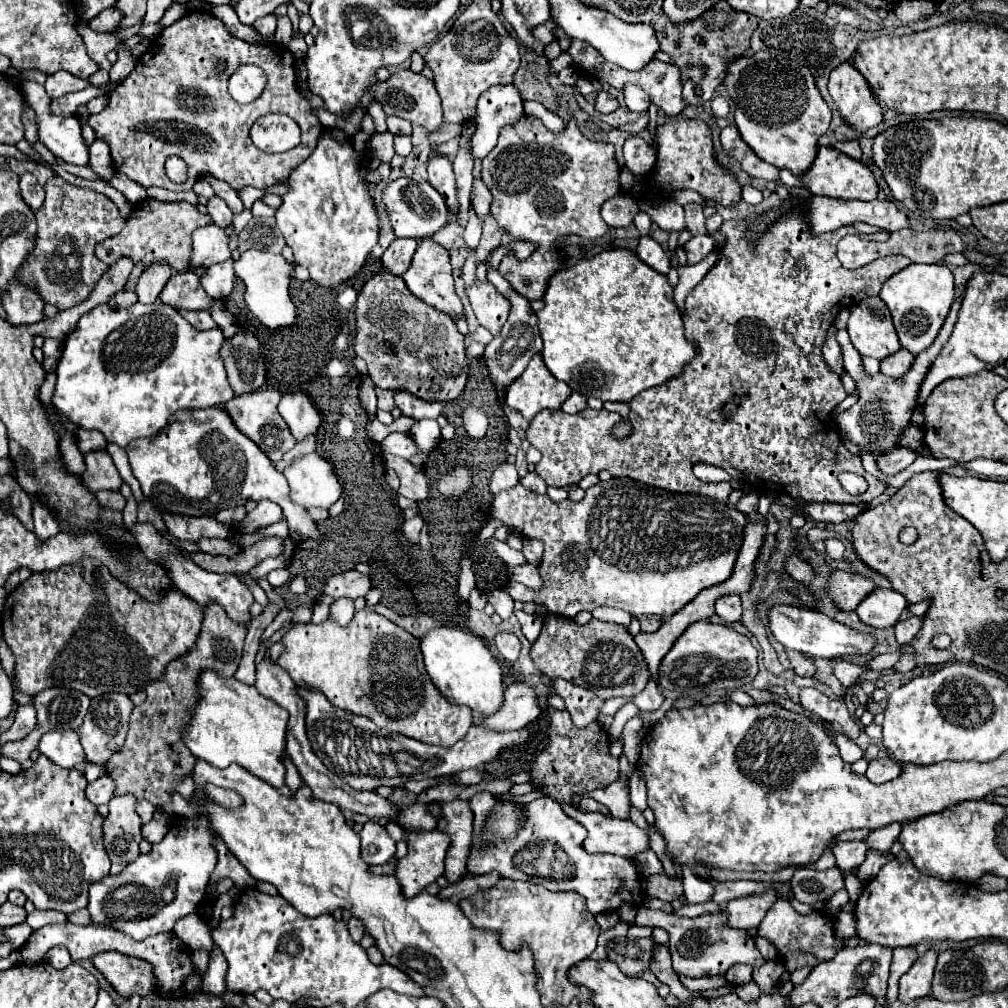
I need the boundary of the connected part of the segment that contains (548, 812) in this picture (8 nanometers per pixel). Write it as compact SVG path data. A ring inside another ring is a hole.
M479 792L469 800L469 806L475 814L473 848L467 858L469 872L483 874L497 870L503 878L533 880L551 892L577 892L585 898L587 910L595 916L603 912L617 912L623 904L639 906L643 902L641 874L637 872L635 860L613 854L587 854L583 850L587 830L577 820L569 818L555 800L539 798L529 802L525 806L527 824L519 836L507 842L493 842L489 846L479 844L479 834L483 832L485 818L495 806L495 798L489 792Z

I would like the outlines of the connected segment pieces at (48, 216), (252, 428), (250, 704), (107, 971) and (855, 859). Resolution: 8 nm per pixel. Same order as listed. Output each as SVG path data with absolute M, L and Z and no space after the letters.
M51 178L45 184L45 202L37 216L37 246L31 258L23 264L19 280L37 286L45 304L55 304L59 310L71 308L93 290L95 282L107 272L107 264L95 258L95 246L123 230L125 220L119 208L103 194L89 188L79 188L63 178Z
M263 388L263 390L257 390L255 394L235 396L231 402L223 404L223 408L231 414L235 426L237 426L243 434L247 434L247 436L269 456L269 460L273 460L273 462L279 462L279 460L283 458L283 454L295 446L295 438L291 436L289 426L285 424L285 420L283 420L283 418L279 416L279 412L277 412L279 398L281 398L281 396L279 396L277 390Z
M203 670L197 682L197 706L191 710L191 722L181 736L195 758L203 758L215 768L239 764L279 788L285 784L285 732L287 710L263 698L255 686L247 686L235 678L223 678L215 670Z
M101 952L93 958L93 966L123 998L129 998L133 994L147 996L155 990L153 966L145 960L119 952Z
M851 840L851 842L839 842L833 848L837 866L841 870L855 870L861 866L861 862L865 860L865 852L867 852L867 844L863 840Z

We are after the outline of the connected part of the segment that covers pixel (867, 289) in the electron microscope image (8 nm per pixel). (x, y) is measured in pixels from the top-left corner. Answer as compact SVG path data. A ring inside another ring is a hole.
M785 200L779 208L782 211L779 222L775 222L775 226L771 226L767 230L767 236L763 236L759 240L759 244L751 244L747 242L745 238L745 228L755 220L755 218L747 218L747 220L729 220L729 222L723 222L721 230L725 230L725 246L723 246L723 252L719 256L719 262L707 272L707 276L689 292L687 296L687 302L685 302L685 312L683 312L683 324L685 324L685 338L693 344L695 348L695 358L683 366L681 374L677 378L669 378L663 386L655 386L651 390L643 390L643 394L637 394L629 404L631 404L631 412L629 412L629 424L633 428L633 432L625 438L625 440L613 440L611 438L611 430L623 420L619 414L613 414L613 412L607 412L607 410L593 410L593 408L587 408L579 414L565 414L561 410L553 412L539 412L535 416L535 422L531 422L529 430L527 430L527 440L543 454L541 460L537 462L537 474L547 482L547 486L559 486L559 488L569 488L569 486L577 486L587 474L599 474L601 470L607 470L611 476L629 476L633 480L639 480L643 484L649 484L649 486L657 486L657 488L665 488L665 490L671 490L671 492L691 492L691 494L705 494L709 498L715 498L719 502L727 502L727 496L731 492L731 484L729 482L721 482L721 484L707 484L707 482L701 482L699 478L695 478L693 474L693 464L713 464L713 466L719 466L723 468L727 474L731 474L733 478L745 482L751 486L751 490L757 490L761 494L789 494L791 498L795 498L797 502L801 504L809 504L809 502L839 502L839 504L855 504L855 502L871 502L875 500L877 496L881 496L881 490L885 490L883 482L879 482L875 476L867 474L865 468L863 468L861 458L859 456L851 456L849 452L845 452L843 444L841 444L841 436L837 432L837 424L835 424L835 432L833 432L833 418L831 418L831 412L837 404L841 404L845 400L845 388L843 388L843 382L839 376L835 376L827 364L823 362L823 356L821 356L821 346L825 342L825 336L827 336L827 330L829 326L833 324L837 312L841 310L841 306L849 306L855 302L855 298L867 298L867 296L875 296L879 294L881 286L885 284L887 278L891 278L893 274L897 274L899 270L907 268L911 264L909 258L903 258L903 256L885 256L885 258L877 258L875 262L871 262L869 266L863 266L859 270L845 270L843 266L839 266L837 262L837 256L835 256L835 246L837 242L847 236L847 234L859 234L853 226L845 226L845 228L839 228L837 232L827 232L827 234L821 234L821 236L811 236L809 228L807 228L807 219L803 214L803 206L799 200ZM841 472L855 472L855 474L863 476L867 482L869 482L869 488L863 492L863 494L857 494L857 496L851 496L847 494L837 476Z

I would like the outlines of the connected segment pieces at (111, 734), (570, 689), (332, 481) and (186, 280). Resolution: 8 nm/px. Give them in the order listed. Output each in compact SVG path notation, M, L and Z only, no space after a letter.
M119 692L103 694L103 696L91 700L91 706L89 706L83 726L81 726L81 744L85 748L87 762L105 766L109 762L111 754L115 754L117 750L123 748L123 742L125 742L125 736L129 730L131 710L133 710L133 702L129 700L129 696L119 694Z
M555 680L551 682L551 686L563 698L575 726L583 728L599 718L599 708L603 706L603 700L597 698L591 690L579 688L577 684L571 684L567 680Z
M317 452L295 458L283 474L291 488L291 500L305 508L329 508L341 496L341 484L333 466Z
M191 270L171 276L159 298L163 304L181 310L209 310L213 304L213 298L201 288L199 276Z

